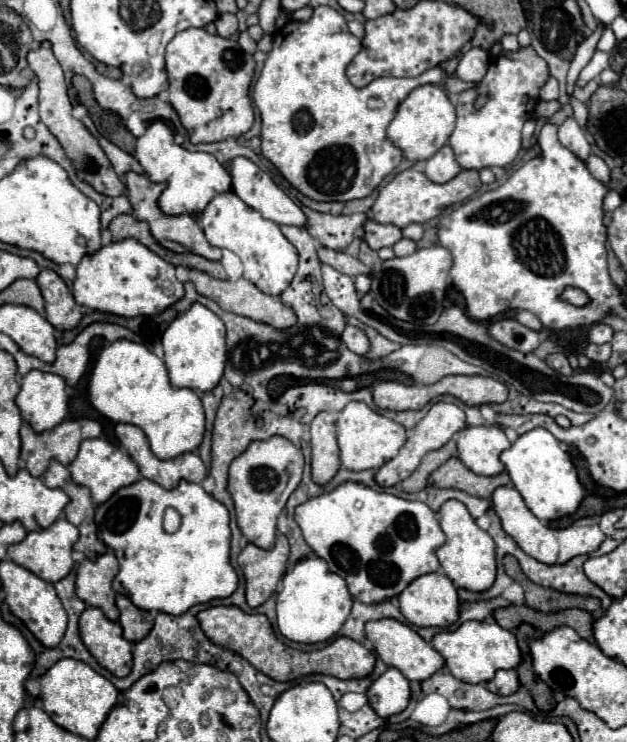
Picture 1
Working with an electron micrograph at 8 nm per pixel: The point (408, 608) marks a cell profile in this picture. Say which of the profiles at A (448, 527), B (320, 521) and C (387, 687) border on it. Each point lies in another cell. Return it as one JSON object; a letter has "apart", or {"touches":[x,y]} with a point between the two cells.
{"A":{"touches":[449,578]},"B":{"touches":[414,579]},"C":"apart"}

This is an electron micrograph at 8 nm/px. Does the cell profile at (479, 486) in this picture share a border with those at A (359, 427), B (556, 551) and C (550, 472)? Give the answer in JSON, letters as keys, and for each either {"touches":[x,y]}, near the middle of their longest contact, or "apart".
{"A":"apart","B":{"touches":[499,487]},"C":{"touches":[509,476]}}

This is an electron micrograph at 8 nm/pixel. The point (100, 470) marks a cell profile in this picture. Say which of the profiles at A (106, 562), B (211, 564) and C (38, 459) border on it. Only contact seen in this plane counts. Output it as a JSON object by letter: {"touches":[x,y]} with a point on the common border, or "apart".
{"A":"apart","B":{"touches":[118,489]},"C":{"touches":[80,444]}}

